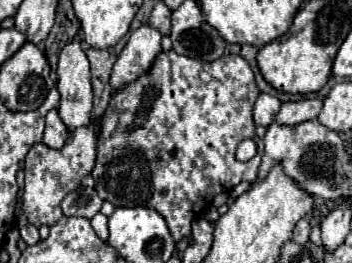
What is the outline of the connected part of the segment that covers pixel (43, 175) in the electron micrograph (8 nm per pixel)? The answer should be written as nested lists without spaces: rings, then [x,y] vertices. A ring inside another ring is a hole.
[[[95,126],[77,128],[61,150],[51,150],[45,144],[35,144],[25,158],[25,188],[23,188],[23,214],[35,226],[53,226],[61,216],[61,200],[79,186],[95,164]]]

